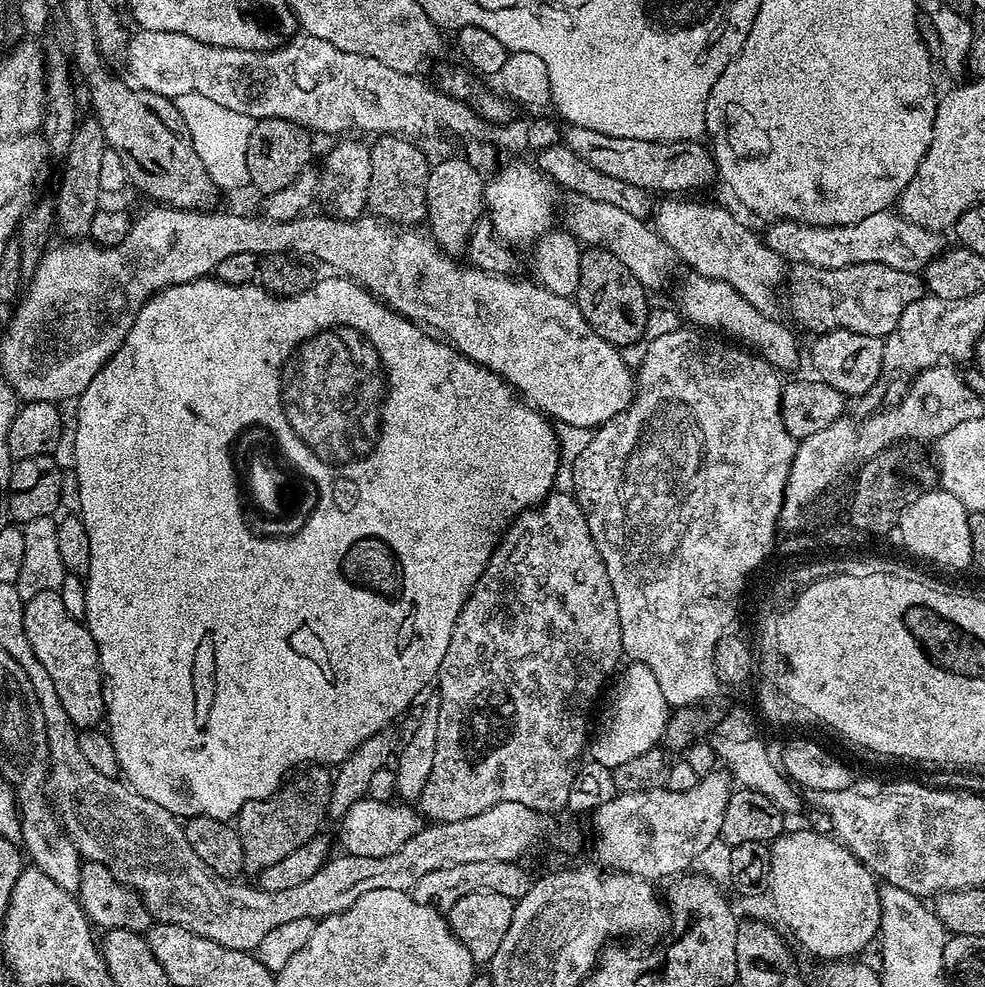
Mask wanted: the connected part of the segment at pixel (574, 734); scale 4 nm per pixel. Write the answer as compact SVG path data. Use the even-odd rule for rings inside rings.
M553 490L541 504L528 508L508 525L508 529L492 552L486 570L482 570L478 582L472 585L472 593L468 595L458 614L458 622L454 622L454 634L450 634L450 646L446 646L446 658L442 658L438 677L440 709L434 766L430 766L430 778L426 778L426 786L418 801L423 815L429 821L445 824L458 822L462 818L474 818L474 814L482 814L482 810L490 810L490 806L498 802L522 802L522 806L530 806L534 811L545 814L553 814L552 812L558 811L559 808L567 809L570 782L574 782L574 774L590 740L588 711L591 710L600 687L607 682L608 675L612 671L613 673L617 671L616 663L622 660L623 656L618 602L614 598L614 590L610 586L610 574L606 574L602 554L598 554L598 546L590 534L590 526L586 522L584 511L580 509L580 503L575 495Z

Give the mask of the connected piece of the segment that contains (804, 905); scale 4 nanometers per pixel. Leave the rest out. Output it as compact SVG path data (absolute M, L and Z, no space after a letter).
M785 831L783 834L776 837L771 841L770 847L772 853L770 854L770 882L768 883L770 889L770 897L772 896L772 904L776 907L776 912L780 915L779 923L785 929L789 928L790 931L796 935L795 943L805 948L812 956L821 956L821 961L835 962L845 958L855 957L856 952L860 952L868 943L877 939L880 930L880 884L877 877L872 875L872 872L867 868L864 863L858 859L853 852L844 847L841 841L833 838L831 835L823 836L820 832L791 832Z

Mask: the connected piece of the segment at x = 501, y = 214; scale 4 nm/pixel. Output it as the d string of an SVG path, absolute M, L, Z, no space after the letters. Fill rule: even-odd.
M516 160L513 164L506 165L493 180L489 179L484 185L484 206L487 219L492 221L493 233L508 246L515 246L514 244L535 245L536 241L553 227L552 204L548 201L549 181L541 176L531 163L528 164Z

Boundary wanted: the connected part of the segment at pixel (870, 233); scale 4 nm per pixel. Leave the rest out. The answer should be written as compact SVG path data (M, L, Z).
M899 211L875 212L870 218L853 224L814 226L799 224L797 220L773 220L762 232L762 239L785 261L810 264L819 268L845 268L851 264L878 262L882 266L894 266L894 270L923 273L928 263L945 251L941 233L926 226L911 224Z

